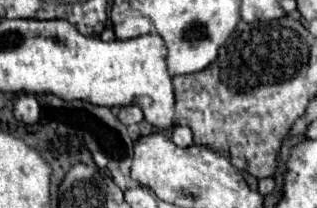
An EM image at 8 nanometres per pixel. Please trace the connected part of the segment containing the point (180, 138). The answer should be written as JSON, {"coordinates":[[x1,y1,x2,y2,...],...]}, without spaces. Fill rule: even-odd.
{"coordinates":[[175,127,175,129,173,129,173,135,171,135,171,141,173,141,177,147,189,147,189,145,193,145,191,129,189,129,189,127]]}

